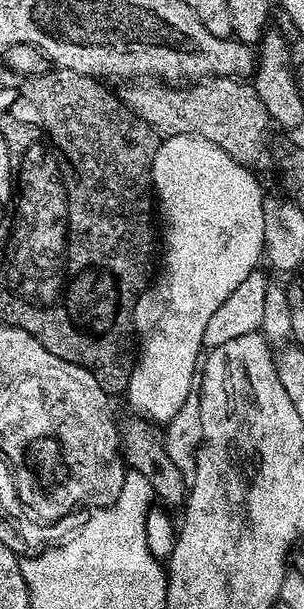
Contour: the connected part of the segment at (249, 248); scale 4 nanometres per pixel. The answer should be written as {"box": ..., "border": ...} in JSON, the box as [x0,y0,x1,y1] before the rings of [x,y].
{"box":[126,137,266,423],"border":[[[165,137],[160,142],[152,164],[152,183],[154,197],[158,202],[159,216],[160,213],[164,216],[164,229],[162,225],[164,266],[161,269],[159,266],[158,272],[151,282],[149,293],[142,295],[140,309],[134,311],[136,321],[140,321],[142,355],[136,359],[136,365],[132,369],[130,383],[126,390],[126,398],[128,397],[133,411],[136,412],[133,414],[139,415],[141,418],[153,423],[167,423],[174,419],[174,415],[178,415],[178,411],[182,411],[182,403],[186,403],[186,395],[190,395],[190,391],[198,381],[198,366],[201,364],[202,350],[204,349],[204,332],[206,331],[206,323],[210,323],[210,315],[214,315],[214,311],[218,311],[218,307],[222,307],[222,303],[226,303],[226,299],[230,299],[230,295],[238,287],[238,283],[242,283],[242,279],[246,279],[246,275],[257,272],[259,265],[256,264],[264,257],[264,199],[266,193],[265,190],[260,190],[260,181],[256,177],[259,176],[253,170],[240,165],[234,159],[230,159],[230,155],[226,155],[226,151],[222,151],[222,147],[201,137]]]}

